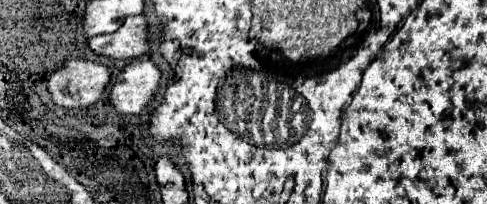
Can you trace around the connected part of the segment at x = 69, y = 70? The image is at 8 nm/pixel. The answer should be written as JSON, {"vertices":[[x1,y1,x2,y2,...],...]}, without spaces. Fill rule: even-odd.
{"vertices":[[68,60,46,82,52,102,62,108,88,108,106,90,110,70,90,60]]}

